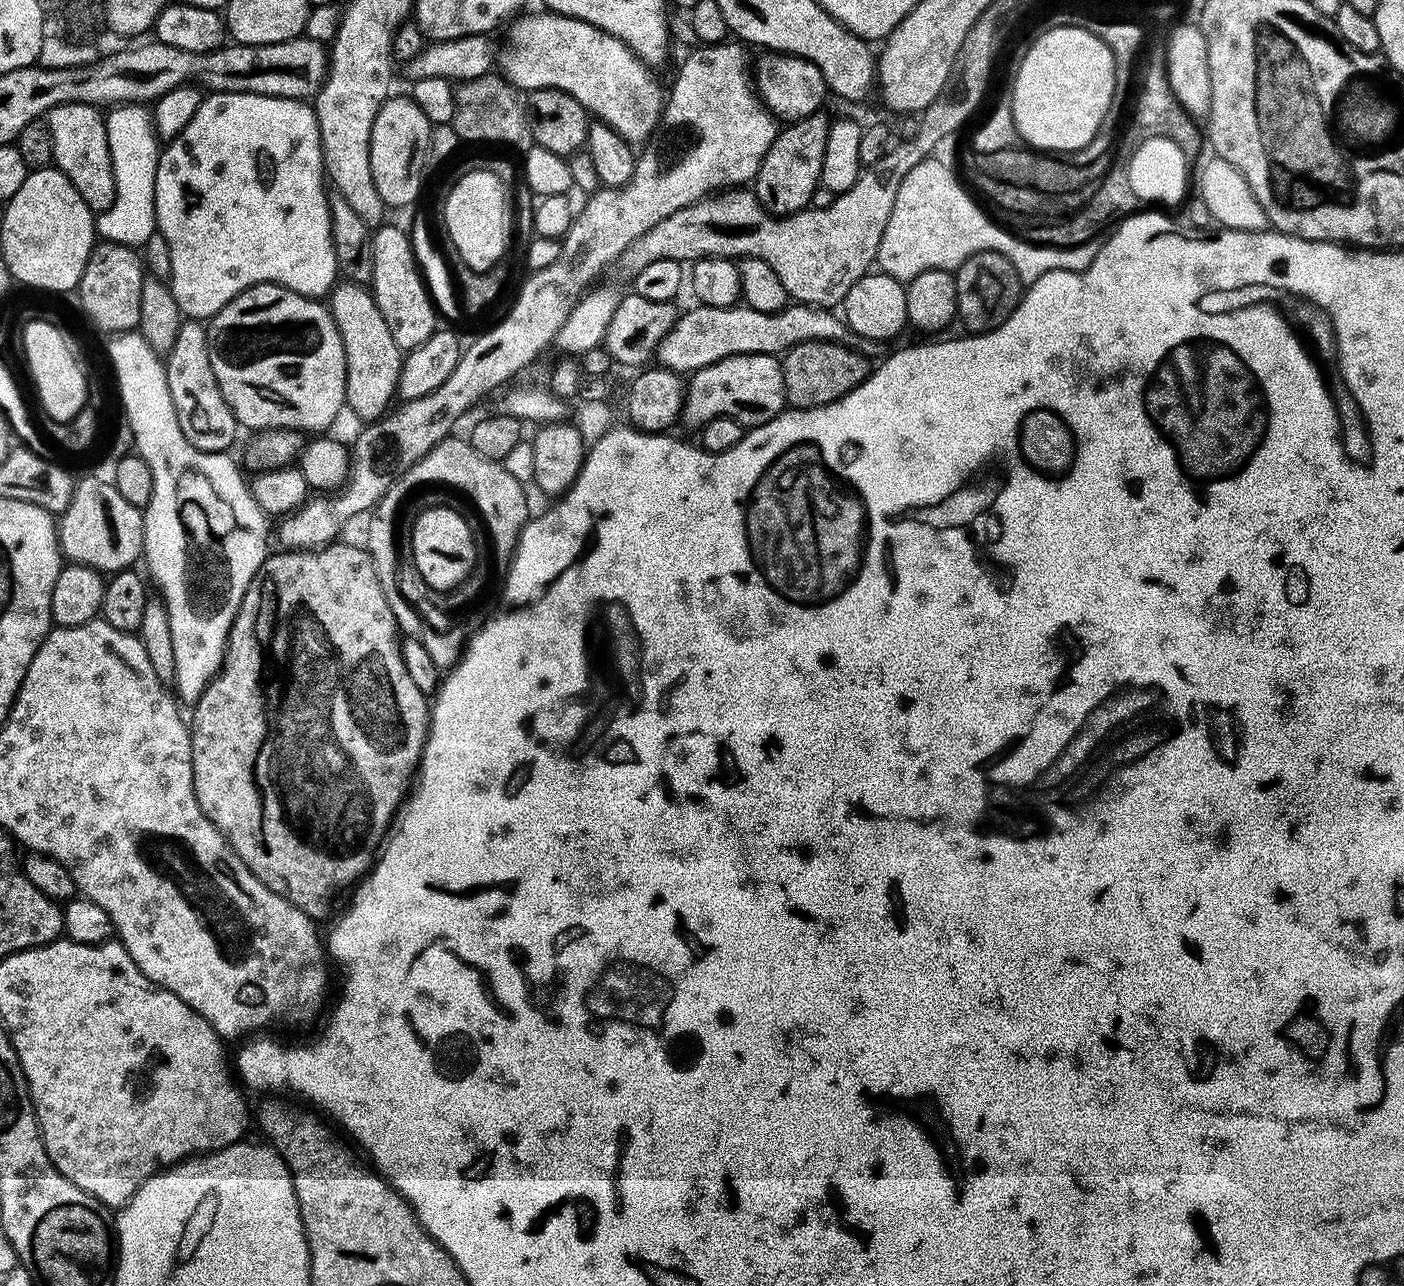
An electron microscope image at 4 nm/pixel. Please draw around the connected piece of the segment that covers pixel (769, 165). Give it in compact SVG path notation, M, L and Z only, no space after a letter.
M821 110L801 120L785 123L770 142L770 150L766 150L766 158L758 166L758 174L754 181L754 191L758 202L769 216L792 216L809 207L812 195L821 187L823 158L826 157L826 146L834 120Z

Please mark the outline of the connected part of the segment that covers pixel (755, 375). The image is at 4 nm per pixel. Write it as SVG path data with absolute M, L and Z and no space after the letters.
M738 354L730 358L722 358L710 366L700 368L691 373L686 380L684 393L683 423L703 426L709 424L714 418L725 416L745 426L765 424L785 411L784 399L784 365L776 356L766 354Z

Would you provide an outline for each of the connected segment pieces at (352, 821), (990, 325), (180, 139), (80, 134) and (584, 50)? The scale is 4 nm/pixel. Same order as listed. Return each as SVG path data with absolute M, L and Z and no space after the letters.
M333 542L311 550L277 550L269 555L242 598L242 606L228 635L223 663L212 681L204 687L199 700L195 701L192 720L190 716L194 794L202 814L206 814L206 818L224 835L267 891L276 892L311 918L318 918L327 910L332 895L339 888L355 885L371 869L398 809L413 787L430 723L429 697L414 686L406 670L395 616L386 604L370 554L364 546L355 548L352 544L340 543Z
M975 252L968 261L955 269L956 311L958 320L965 324L972 334L993 332L1010 318L1010 314L1018 305L1022 295L1022 281L1016 267L1002 254L997 252Z
M213 92L205 95L200 101L194 118L190 118L186 130L182 130L173 140L163 145L154 178L156 227L170 246L170 270L172 271L170 287L183 315L196 322L207 321L215 316L218 310L222 310L222 306L230 303L239 292L245 292L246 289L253 288L255 284L281 284L283 288L289 288L303 296L327 297L338 280L334 242L330 234L329 195L316 113L305 101L287 100L277 96L259 96L245 92Z
M66 102L51 108L46 119L50 138L54 138L52 164L66 174L66 178L70 178L70 186L82 194L82 202L86 202L91 212L99 214L110 210L110 206L114 206L116 187L105 113L94 104Z
M539 10L533 16L520 14L511 21L508 45L501 49L498 68L505 80L516 88L557 88L580 103L597 121L608 124L631 146L638 146L652 136L652 131L662 124L666 105L665 89L660 89L651 67L639 60L627 46L608 32L578 20L575 16L561 16L551 10Z

